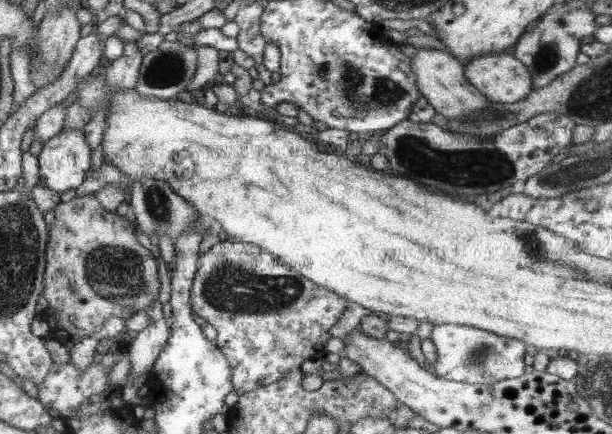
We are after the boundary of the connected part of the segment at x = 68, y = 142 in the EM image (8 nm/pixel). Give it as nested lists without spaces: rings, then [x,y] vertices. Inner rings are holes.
[[[63,128],[56,136],[50,137],[43,143],[43,149],[38,154],[39,177],[42,186],[62,194],[67,190],[78,188],[90,170],[90,155],[92,150],[88,146],[83,128]]]

